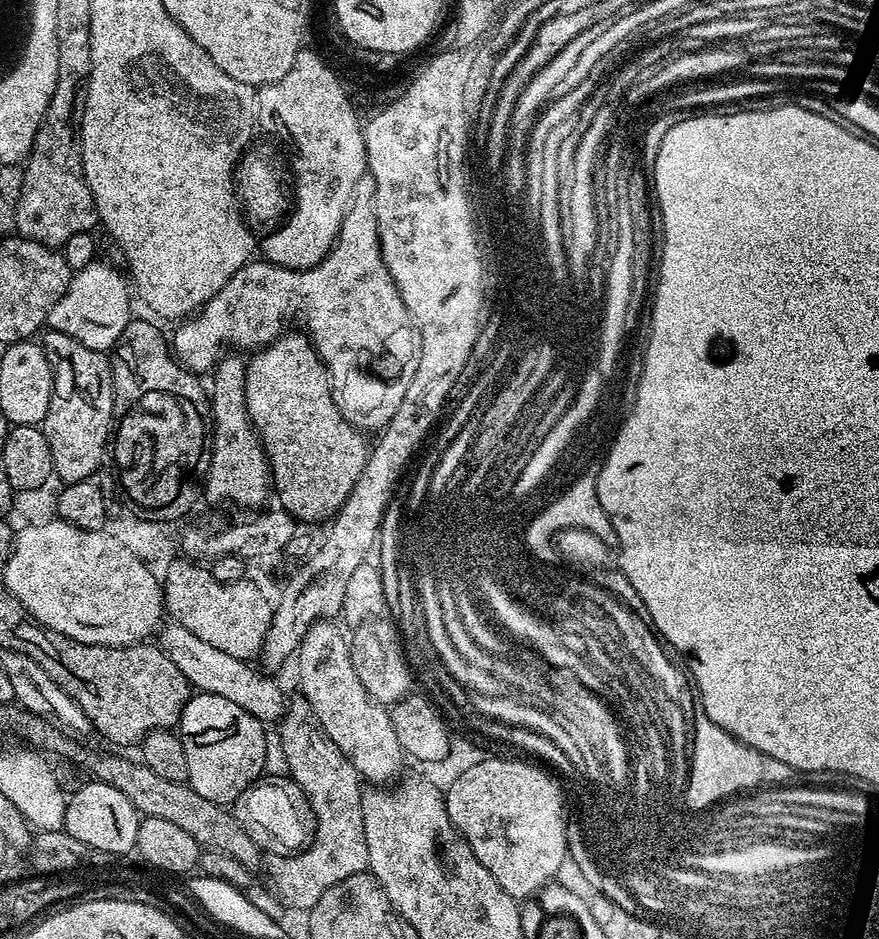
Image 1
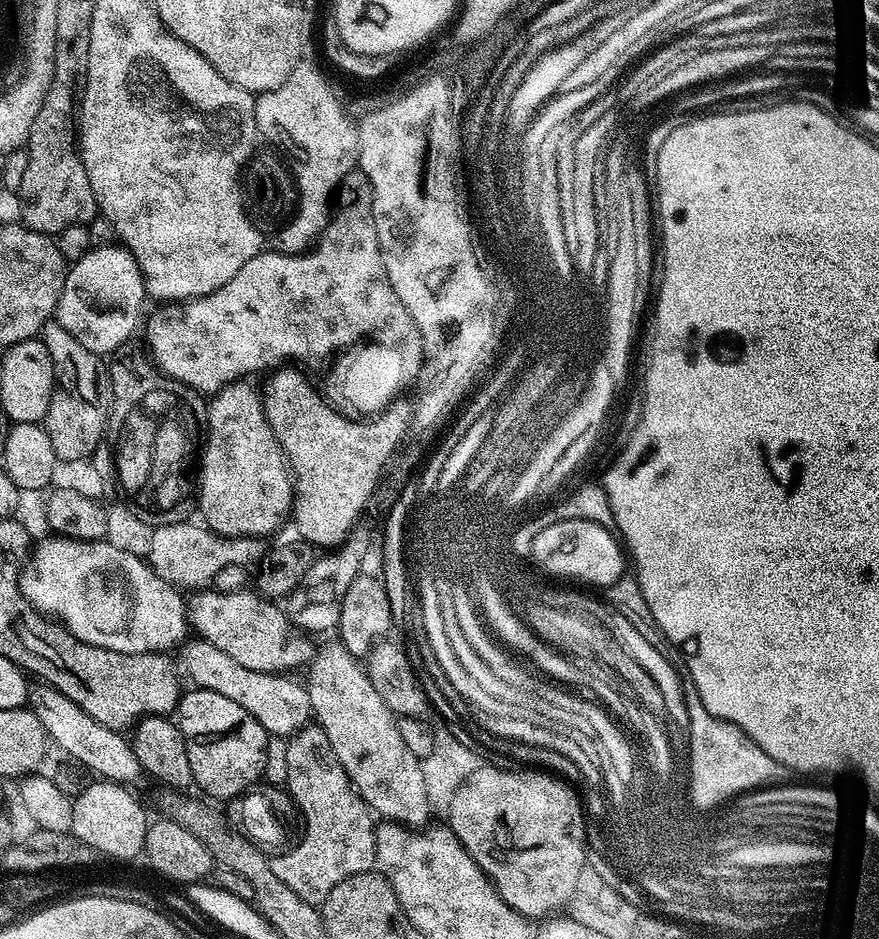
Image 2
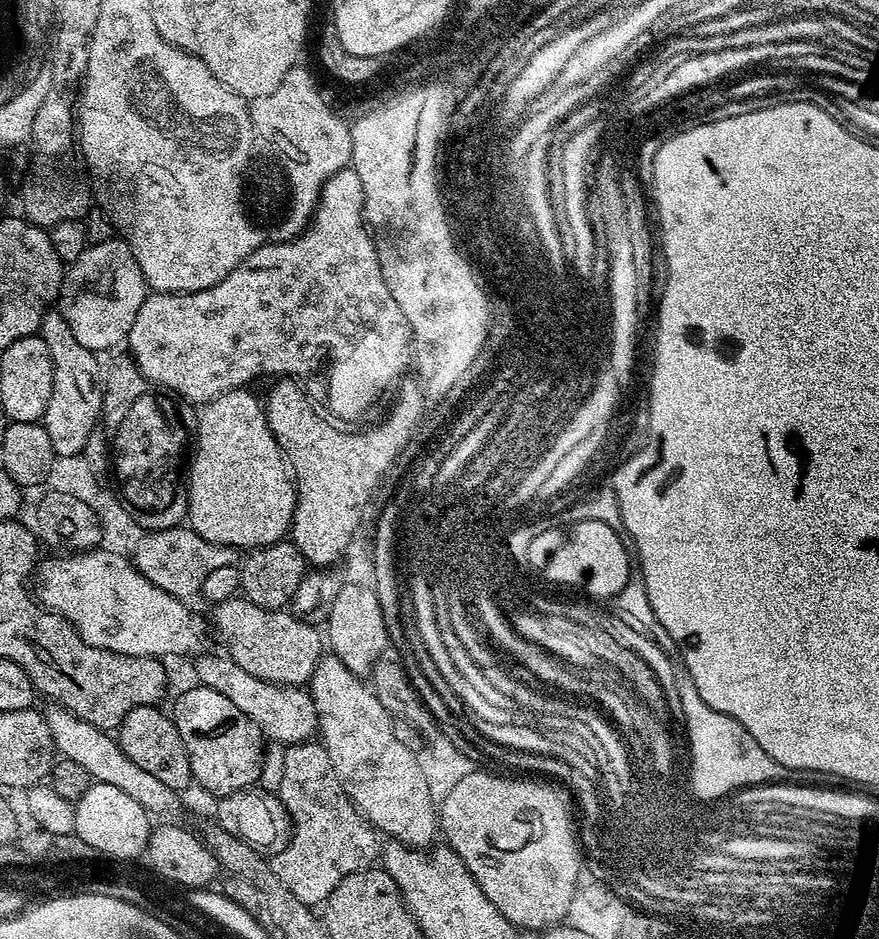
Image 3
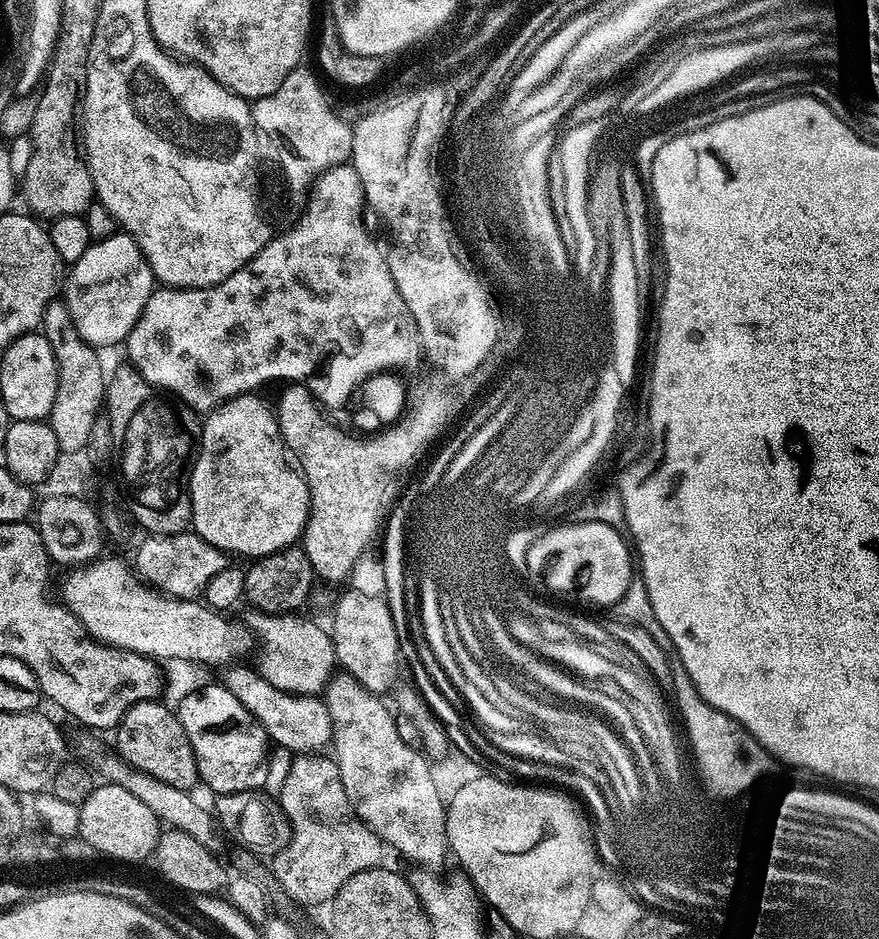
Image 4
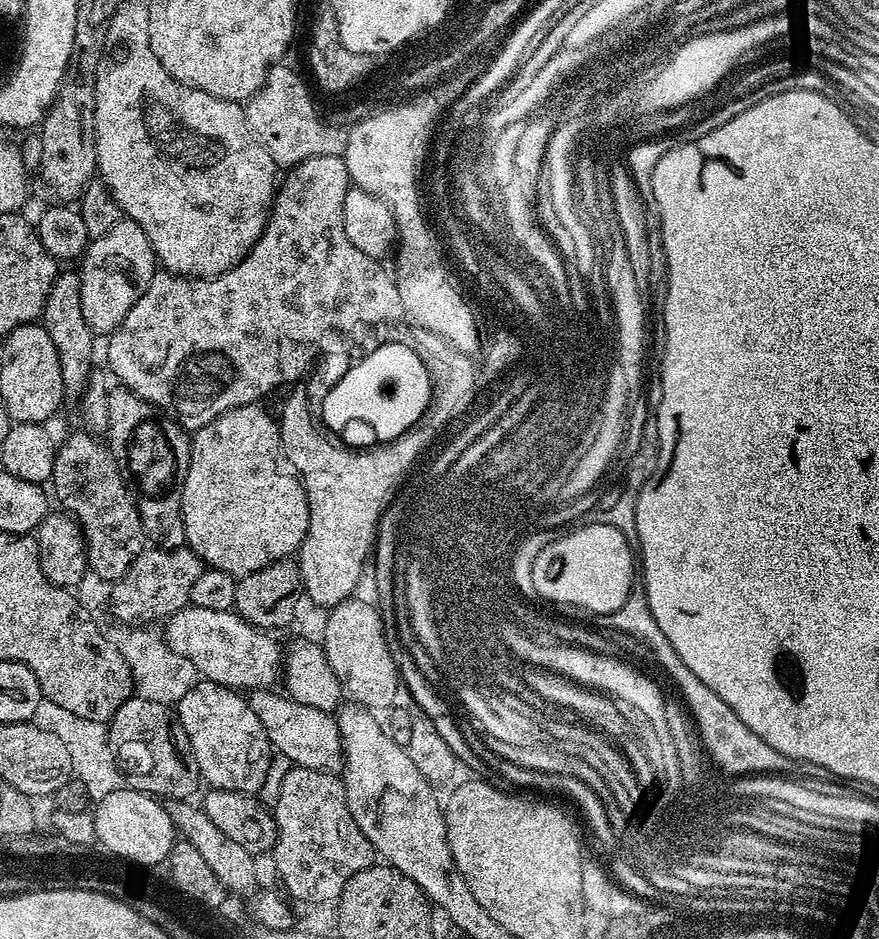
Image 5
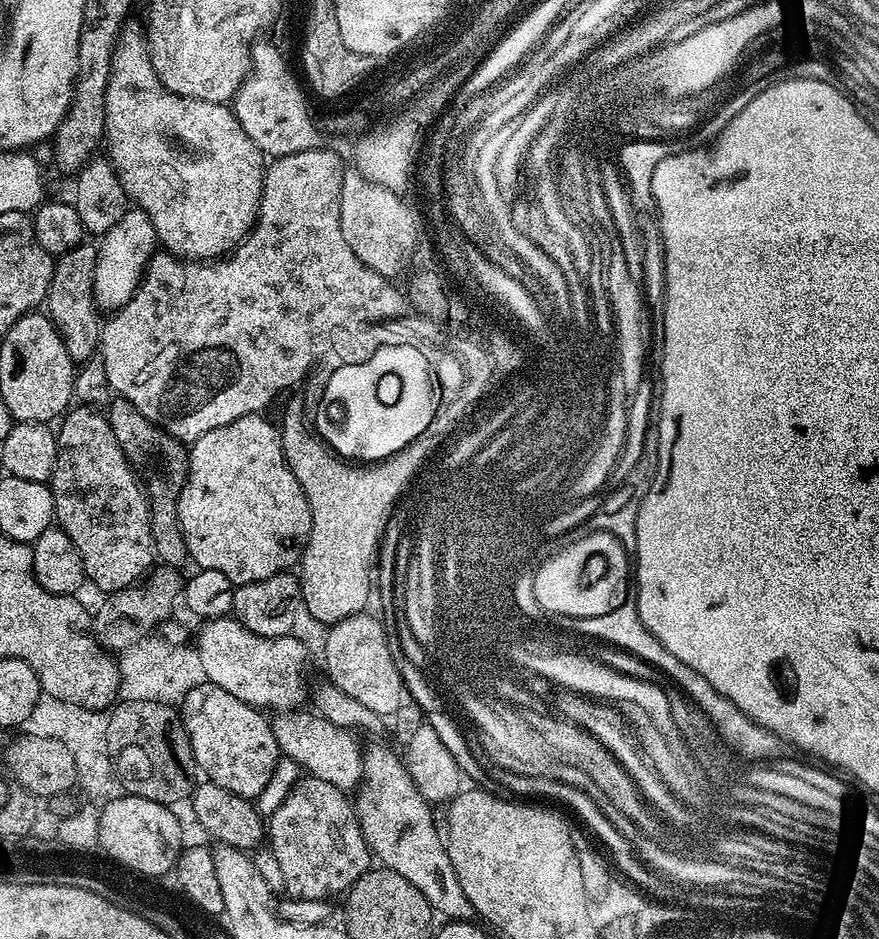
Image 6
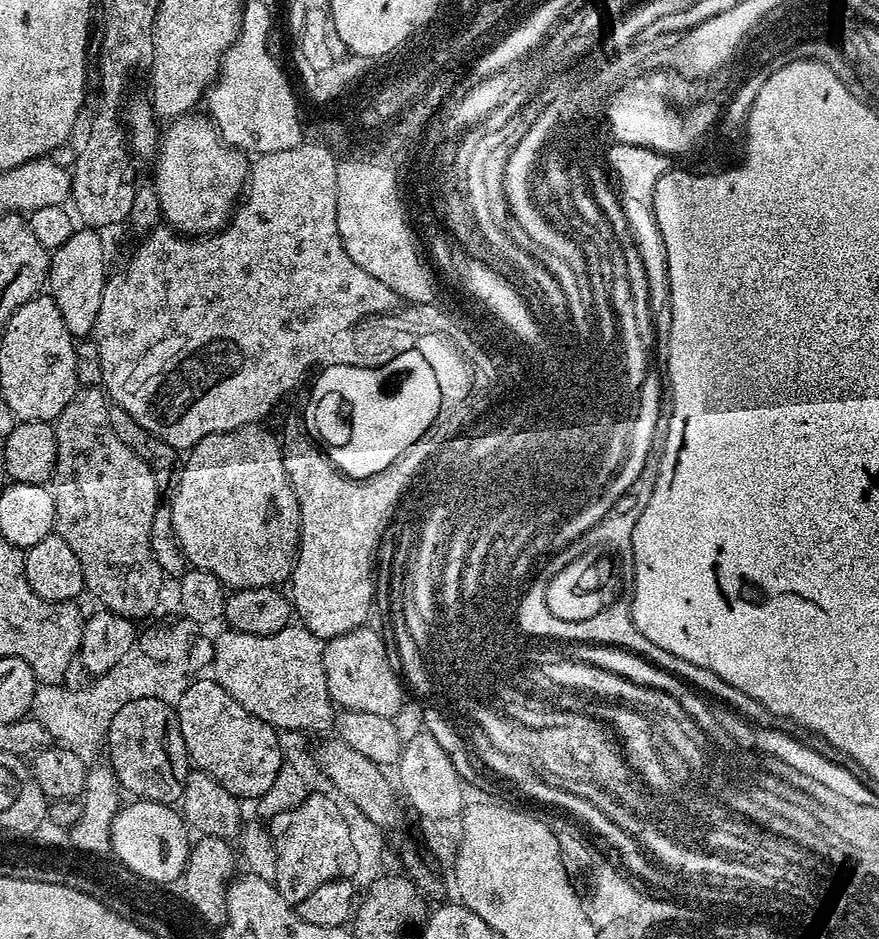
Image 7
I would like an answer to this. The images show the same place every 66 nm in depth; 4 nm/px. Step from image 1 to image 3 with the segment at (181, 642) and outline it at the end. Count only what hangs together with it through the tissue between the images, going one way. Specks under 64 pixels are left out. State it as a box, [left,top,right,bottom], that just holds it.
[195,655,318,745]

